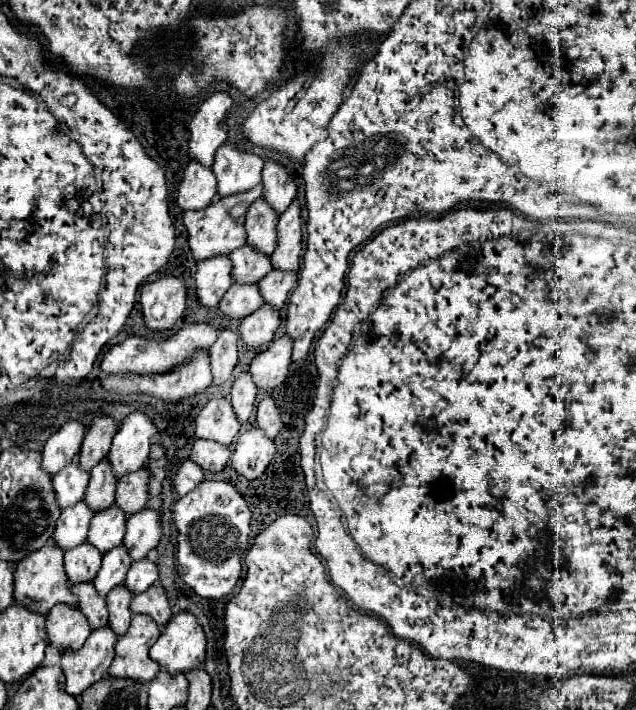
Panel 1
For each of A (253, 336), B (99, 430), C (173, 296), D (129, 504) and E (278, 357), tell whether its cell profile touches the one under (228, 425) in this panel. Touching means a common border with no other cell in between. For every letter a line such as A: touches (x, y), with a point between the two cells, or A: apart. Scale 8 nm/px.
A: apart
B: apart
C: apart
D: apart
E: apart

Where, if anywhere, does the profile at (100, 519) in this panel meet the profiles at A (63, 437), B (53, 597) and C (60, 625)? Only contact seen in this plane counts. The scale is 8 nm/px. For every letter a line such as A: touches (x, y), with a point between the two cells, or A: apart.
A: apart
B: apart
C: apart

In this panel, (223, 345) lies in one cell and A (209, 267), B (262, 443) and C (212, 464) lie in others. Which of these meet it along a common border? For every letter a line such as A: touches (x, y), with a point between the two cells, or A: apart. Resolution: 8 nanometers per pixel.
A: apart
B: apart
C: apart

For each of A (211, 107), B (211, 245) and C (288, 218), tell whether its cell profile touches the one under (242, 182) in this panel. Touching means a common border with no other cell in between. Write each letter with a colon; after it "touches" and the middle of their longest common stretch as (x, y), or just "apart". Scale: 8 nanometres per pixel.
A: touches (215, 153)
B: touches (238, 194)
C: apart

